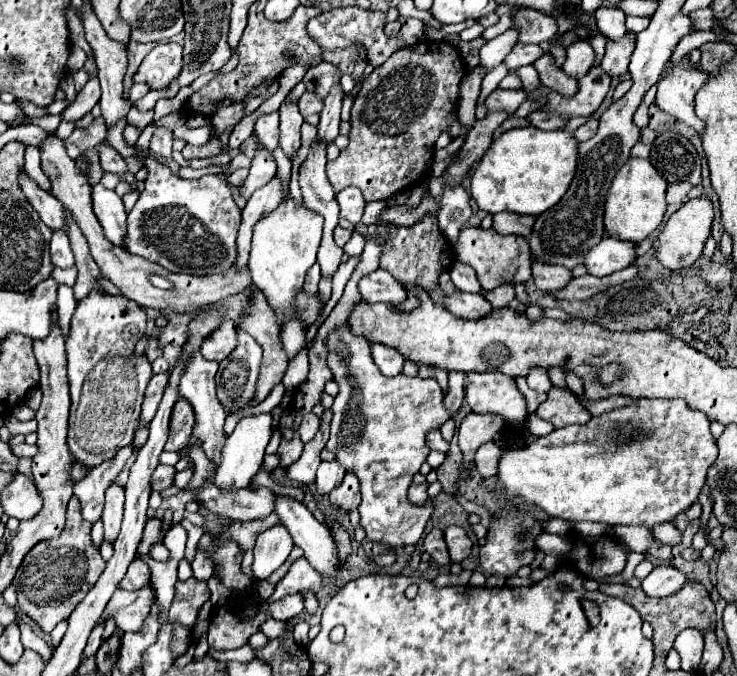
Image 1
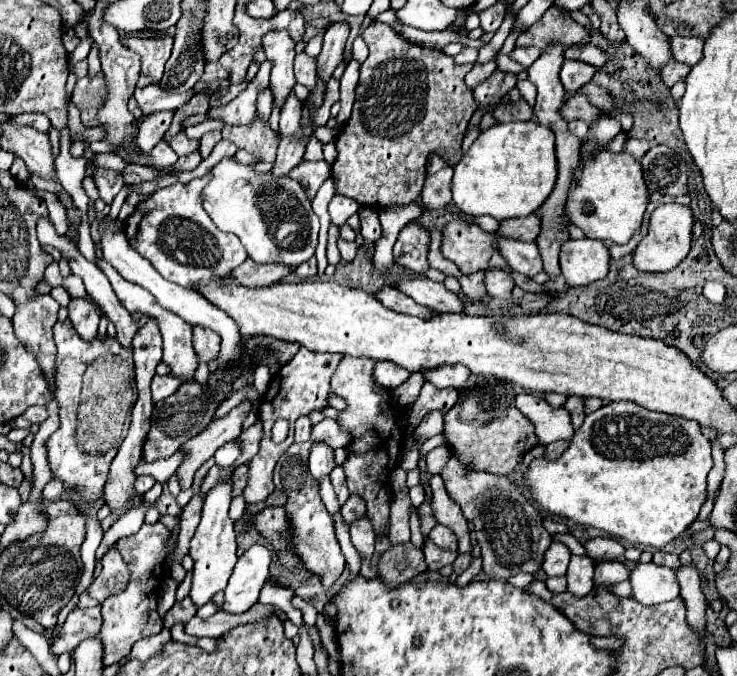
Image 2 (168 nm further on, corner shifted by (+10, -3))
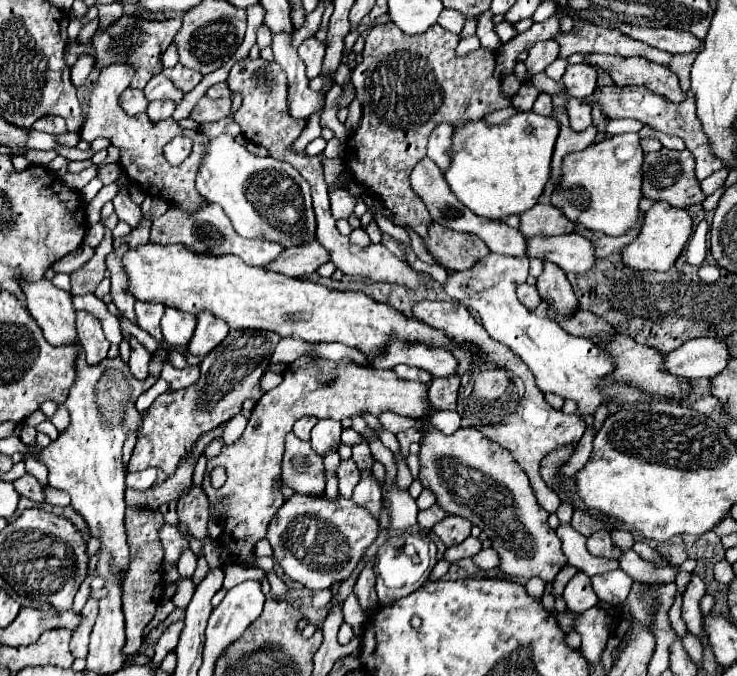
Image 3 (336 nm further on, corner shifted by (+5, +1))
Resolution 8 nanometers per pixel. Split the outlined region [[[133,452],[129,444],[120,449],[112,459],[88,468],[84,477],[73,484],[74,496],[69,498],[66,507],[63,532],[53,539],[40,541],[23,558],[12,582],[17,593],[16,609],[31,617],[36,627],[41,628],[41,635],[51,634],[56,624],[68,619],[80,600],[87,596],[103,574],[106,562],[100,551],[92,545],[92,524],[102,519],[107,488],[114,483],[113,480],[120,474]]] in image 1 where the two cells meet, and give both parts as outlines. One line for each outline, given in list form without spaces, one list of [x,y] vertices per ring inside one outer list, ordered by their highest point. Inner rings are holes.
[[[130,444],[123,447],[115,457],[106,459],[101,465],[88,468],[84,477],[74,482],[74,496],[80,499],[82,517],[88,523],[95,524],[102,519],[107,488],[114,483],[113,480],[120,474],[133,452]]]
[[[69,498],[66,507],[66,523],[63,532],[53,539],[40,541],[27,555],[13,578],[17,593],[16,609],[27,614],[41,628],[41,635],[51,634],[56,624],[71,616],[80,600],[103,574],[106,562],[100,551],[92,545],[92,523],[82,517],[80,499]]]

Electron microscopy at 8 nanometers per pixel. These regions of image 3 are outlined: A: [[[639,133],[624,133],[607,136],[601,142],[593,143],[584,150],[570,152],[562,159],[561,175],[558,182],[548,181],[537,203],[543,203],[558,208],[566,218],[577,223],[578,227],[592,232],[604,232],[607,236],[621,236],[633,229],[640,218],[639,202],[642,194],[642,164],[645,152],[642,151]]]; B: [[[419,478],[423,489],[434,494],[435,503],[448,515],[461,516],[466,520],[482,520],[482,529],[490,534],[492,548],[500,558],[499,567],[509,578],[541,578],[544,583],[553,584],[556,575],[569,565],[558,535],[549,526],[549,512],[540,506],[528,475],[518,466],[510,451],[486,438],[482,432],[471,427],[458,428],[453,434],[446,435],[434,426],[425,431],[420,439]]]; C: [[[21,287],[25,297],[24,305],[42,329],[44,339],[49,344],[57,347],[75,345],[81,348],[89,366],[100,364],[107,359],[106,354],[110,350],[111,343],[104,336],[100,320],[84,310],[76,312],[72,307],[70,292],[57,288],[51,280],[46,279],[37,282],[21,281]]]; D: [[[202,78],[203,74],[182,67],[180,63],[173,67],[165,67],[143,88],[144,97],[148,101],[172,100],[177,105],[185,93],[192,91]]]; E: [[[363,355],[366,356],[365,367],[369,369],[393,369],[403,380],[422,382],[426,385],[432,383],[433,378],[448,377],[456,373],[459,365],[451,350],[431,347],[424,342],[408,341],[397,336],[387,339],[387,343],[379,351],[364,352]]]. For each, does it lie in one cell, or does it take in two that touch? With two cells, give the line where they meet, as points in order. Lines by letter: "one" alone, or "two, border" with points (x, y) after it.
A: one
B: one
C: two, border (76, 312), (74, 324), (80, 347)
D: two, border (162, 71), (171, 83), (184, 93)
E: two, border (392, 368), (399, 364), (412, 365), (425, 369), (433, 377)

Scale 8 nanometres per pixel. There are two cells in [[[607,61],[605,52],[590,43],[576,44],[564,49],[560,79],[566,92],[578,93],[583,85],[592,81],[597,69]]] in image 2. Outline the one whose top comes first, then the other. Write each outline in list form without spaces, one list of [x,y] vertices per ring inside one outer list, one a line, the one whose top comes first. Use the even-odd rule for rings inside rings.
[[[590,43],[576,44],[564,49],[564,59],[575,59],[600,68],[607,61],[605,52]]]
[[[564,59],[560,70],[560,79],[566,92],[578,93],[583,85],[592,81],[593,75],[597,72],[595,66],[575,59]]]

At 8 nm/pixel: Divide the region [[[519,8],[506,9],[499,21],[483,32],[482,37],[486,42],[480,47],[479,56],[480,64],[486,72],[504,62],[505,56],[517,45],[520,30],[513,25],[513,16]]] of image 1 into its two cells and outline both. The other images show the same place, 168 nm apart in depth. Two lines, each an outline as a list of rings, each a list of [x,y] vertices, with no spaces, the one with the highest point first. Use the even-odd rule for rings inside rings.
[[[512,7],[506,9],[505,12],[502,12],[499,21],[497,21],[495,25],[486,28],[482,37],[484,37],[485,40],[495,39],[495,37],[498,37],[498,35],[502,35],[505,31],[507,31],[507,29],[512,28],[513,16],[519,8],[520,7]]]
[[[513,25],[512,28],[507,29],[495,39],[486,40],[480,47],[480,64],[486,72],[491,71],[499,63],[504,62],[505,56],[511,53],[513,47],[517,45],[519,32],[520,30]]]

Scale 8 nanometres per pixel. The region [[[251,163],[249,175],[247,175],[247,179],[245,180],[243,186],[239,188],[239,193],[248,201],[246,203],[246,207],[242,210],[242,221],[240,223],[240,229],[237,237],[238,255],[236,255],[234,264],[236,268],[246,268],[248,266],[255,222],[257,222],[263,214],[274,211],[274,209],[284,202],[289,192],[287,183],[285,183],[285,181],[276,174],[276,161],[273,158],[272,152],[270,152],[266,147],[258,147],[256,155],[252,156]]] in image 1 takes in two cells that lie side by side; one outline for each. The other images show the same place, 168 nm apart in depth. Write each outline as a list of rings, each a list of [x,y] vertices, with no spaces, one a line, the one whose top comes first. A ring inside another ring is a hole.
[[[264,146],[258,147],[256,155],[252,156],[251,163],[249,175],[243,186],[239,188],[239,193],[246,200],[256,189],[263,187],[268,180],[277,175],[277,165],[273,154]]]
[[[276,175],[271,180],[268,180],[266,185],[256,189],[249,196],[247,205],[242,210],[242,221],[237,237],[238,255],[236,255],[234,264],[236,268],[246,268],[248,266],[255,222],[260,219],[260,216],[274,211],[284,202],[288,192],[287,183],[280,176]]]

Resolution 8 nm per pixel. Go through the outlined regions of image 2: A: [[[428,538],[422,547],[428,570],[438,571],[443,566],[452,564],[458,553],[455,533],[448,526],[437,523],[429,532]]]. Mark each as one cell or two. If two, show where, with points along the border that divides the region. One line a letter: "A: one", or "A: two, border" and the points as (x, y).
A: two, border (429, 539), (443, 549), (456, 553)

